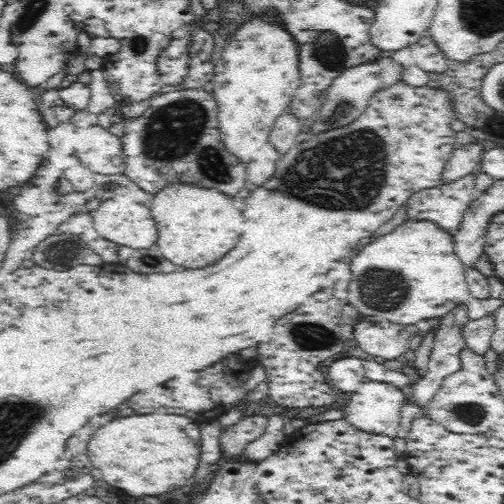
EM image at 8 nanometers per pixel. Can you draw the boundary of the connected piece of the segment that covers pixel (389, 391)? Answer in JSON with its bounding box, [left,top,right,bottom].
[339,380,404,441]

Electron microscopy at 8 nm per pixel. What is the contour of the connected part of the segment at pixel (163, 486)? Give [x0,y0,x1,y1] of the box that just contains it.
[86,414,200,496]

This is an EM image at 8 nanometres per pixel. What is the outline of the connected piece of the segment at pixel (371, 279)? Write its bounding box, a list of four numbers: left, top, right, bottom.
[347,221,472,326]

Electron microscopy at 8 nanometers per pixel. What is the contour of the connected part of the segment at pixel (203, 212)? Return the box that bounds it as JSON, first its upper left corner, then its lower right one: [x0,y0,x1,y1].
[150,180,240,266]

